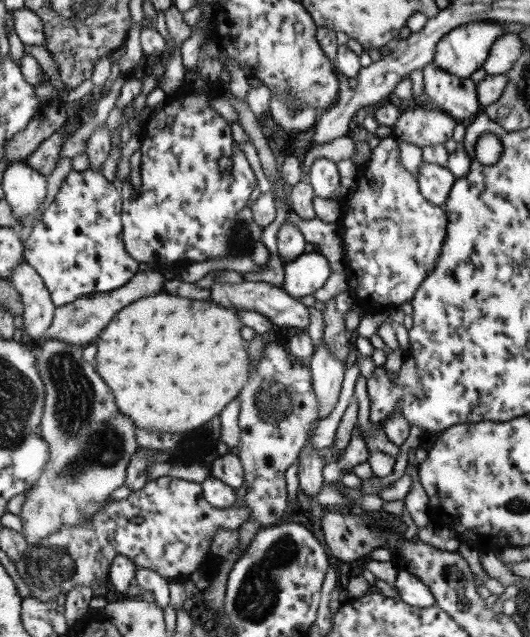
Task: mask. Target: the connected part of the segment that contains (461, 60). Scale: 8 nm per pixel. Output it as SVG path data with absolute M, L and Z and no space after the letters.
M476 20L475 22L468 22L462 24L459 28L450 30L436 45L436 55L434 58L435 64L439 70L443 72L449 72L455 76L462 78L470 78L473 72L477 72L479 69L483 69L483 64L487 62L487 57L491 52L491 47L494 42L503 34L503 24L508 22L497 22L496 20Z

